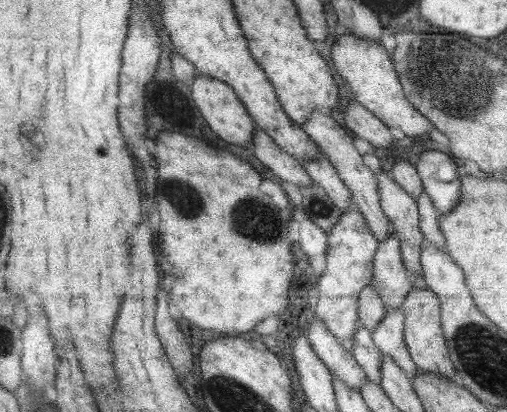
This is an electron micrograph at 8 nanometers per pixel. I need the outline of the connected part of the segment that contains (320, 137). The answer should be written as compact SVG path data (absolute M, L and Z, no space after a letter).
M312 111L308 118L300 125L303 131L315 142L315 145L335 168L340 180L344 183L344 187L351 194L351 202L354 208L364 218L370 232L376 237L376 240L384 240L390 233L392 227L381 211L379 203L379 193L377 188L377 180L375 179L370 168L362 163L360 154L352 145L352 138L346 133L346 128L342 128L334 121L329 114L320 111Z

